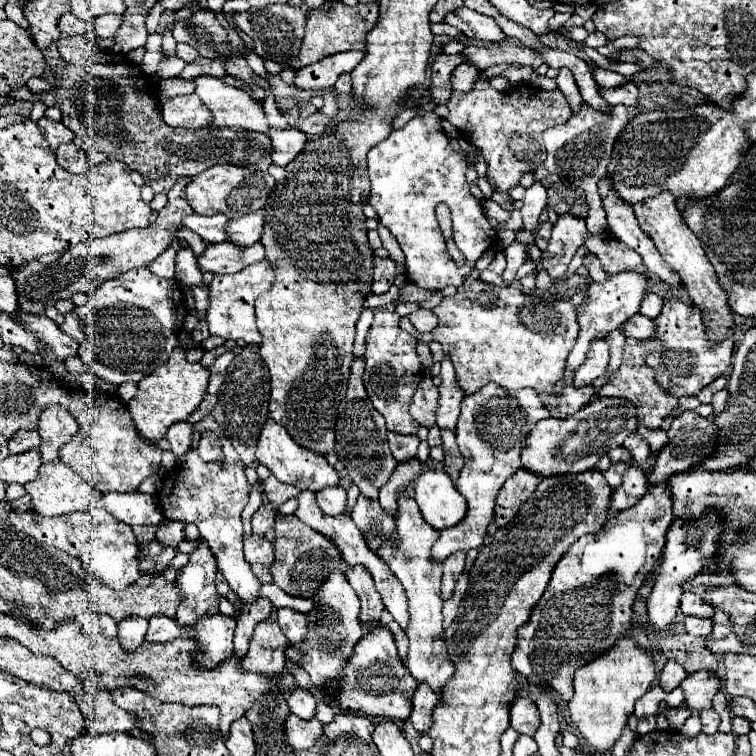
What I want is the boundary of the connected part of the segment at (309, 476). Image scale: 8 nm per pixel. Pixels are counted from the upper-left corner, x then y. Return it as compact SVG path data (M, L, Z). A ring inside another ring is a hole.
M272 418L266 420L258 444L256 444L256 458L260 464L268 466L272 470L272 474L284 482L284 484L292 484L298 490L322 490L326 486L334 486L338 484L338 472L326 462L326 458L322 454L314 454L310 450L302 450L302 446L298 446L290 434L286 432L284 426L280 426L278 422L274 422Z

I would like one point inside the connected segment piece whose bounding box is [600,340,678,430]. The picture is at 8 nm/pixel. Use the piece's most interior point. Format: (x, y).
(634, 380)

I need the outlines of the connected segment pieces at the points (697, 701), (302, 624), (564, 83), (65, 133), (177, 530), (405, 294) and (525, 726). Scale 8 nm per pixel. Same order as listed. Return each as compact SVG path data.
M690 674L680 688L684 690L684 708L690 712L700 712L712 706L714 694L720 690L720 680L712 674Z
M278 608L278 624L290 644L302 642L308 632L308 618L302 612L290 608Z
M560 68L560 70L558 70L558 76L556 76L556 84L558 84L558 90L566 96L572 112L576 112L578 106L580 106L580 102L582 102L582 96L580 96L580 92L578 92L578 86L576 86L570 70Z
M40 118L38 126L40 126L40 130L52 150L58 150L60 144L72 142L72 138L74 138L74 132L70 132L62 122L52 122L48 118Z
M182 522L162 524L156 532L156 540L162 546L178 546L184 540L184 524Z
M410 282L410 284L404 284L404 286L400 288L400 294L402 294L400 302L424 302L424 300L428 300L434 292L422 290L422 288L418 288L418 286L414 286L414 284Z
M518 694L512 704L510 704L510 726L518 730L518 734L528 734L534 736L538 726L540 726L540 714L536 704L524 696Z

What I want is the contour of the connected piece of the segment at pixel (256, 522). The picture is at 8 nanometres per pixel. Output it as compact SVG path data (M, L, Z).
M260 506L252 516L252 532L264 536L274 526L274 510L272 506Z

